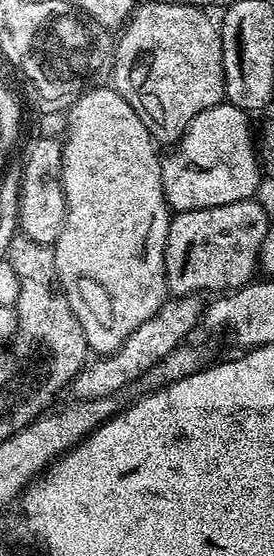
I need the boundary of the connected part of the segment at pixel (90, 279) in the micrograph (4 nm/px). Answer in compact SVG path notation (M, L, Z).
M112 86L90 87L75 103L70 105L67 109L68 116L69 121L65 124L65 140L63 139L61 144L61 189L65 195L65 221L59 238L51 245L57 271L56 279L60 290L64 292L67 302L70 303L73 315L78 319L79 326L82 327L88 351L93 354L108 354L119 350L127 342L130 334L139 326L143 326L143 322L147 322L147 318L155 315L167 302L170 291L165 277L165 243L167 242L171 209L165 200L163 178L161 177L162 157L157 156L158 145L150 136L147 126L143 126L139 114L135 114L135 110L131 110L131 106L117 93L116 88Z

